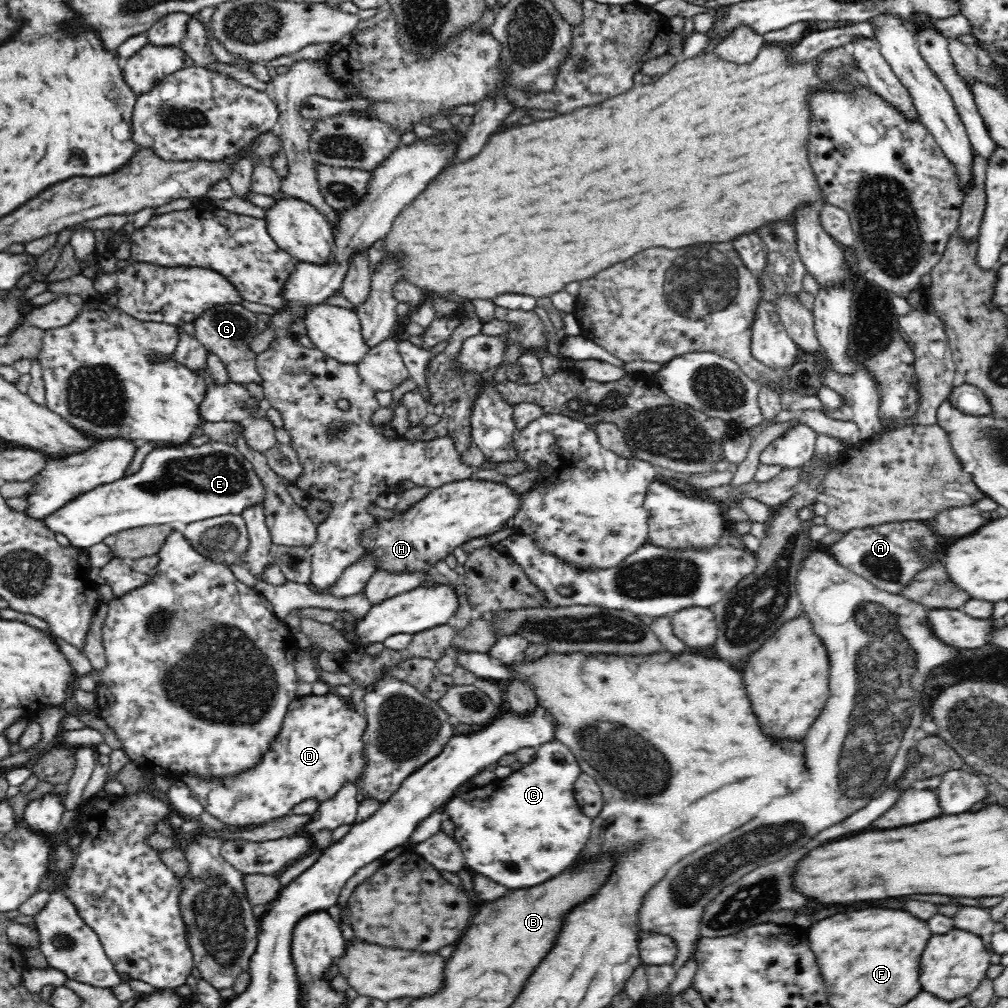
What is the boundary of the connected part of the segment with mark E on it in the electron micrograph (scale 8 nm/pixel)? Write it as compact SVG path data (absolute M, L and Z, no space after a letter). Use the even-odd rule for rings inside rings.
M210 440L203 445L190 442L172 444L168 448L154 450L146 455L140 468L124 478L95 486L92 490L68 501L54 514L42 518L40 523L54 533L65 536L74 549L87 552L92 546L101 544L111 534L142 526L174 525L182 528L192 522L199 522L215 516L242 514L247 506L263 500L264 482L254 471L253 464L236 450L234 444Z

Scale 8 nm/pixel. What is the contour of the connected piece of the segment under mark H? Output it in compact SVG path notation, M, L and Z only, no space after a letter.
M472 478L452 482L440 488L432 489L423 499L409 506L394 518L378 519L372 526L360 532L360 547L364 549L361 558L371 558L375 562L376 572L390 575L407 573L426 575L436 571L438 562L446 560L455 550L473 539L486 537L503 530L503 525L514 518L519 507L519 495L511 491L502 482L478 481Z

